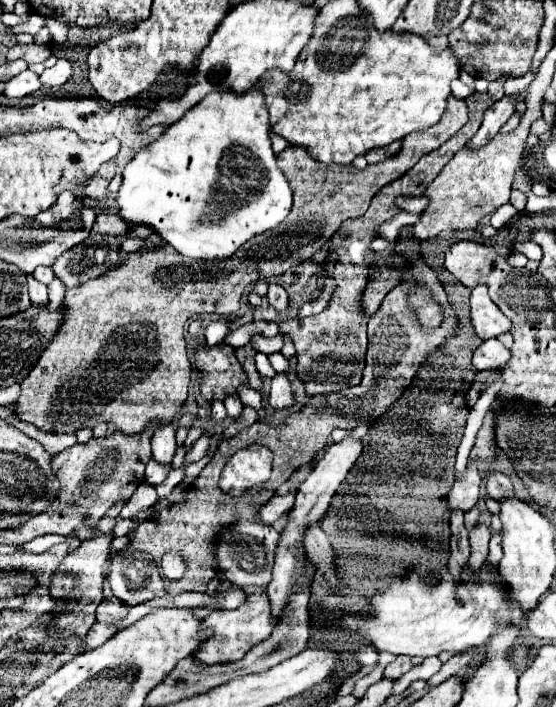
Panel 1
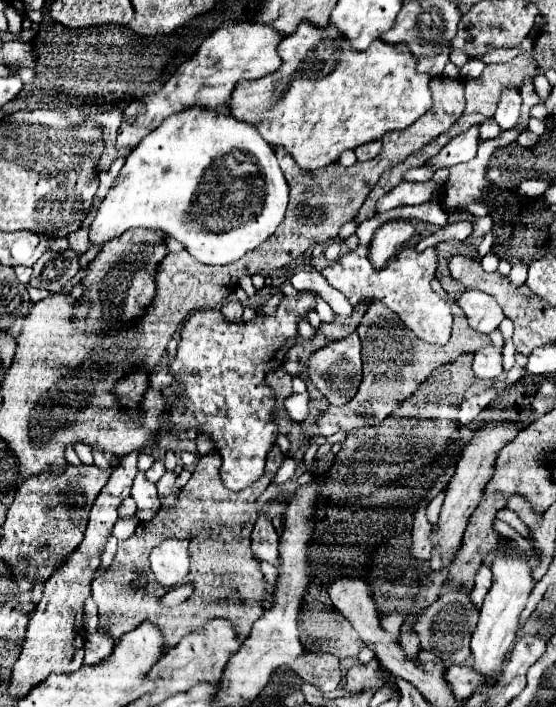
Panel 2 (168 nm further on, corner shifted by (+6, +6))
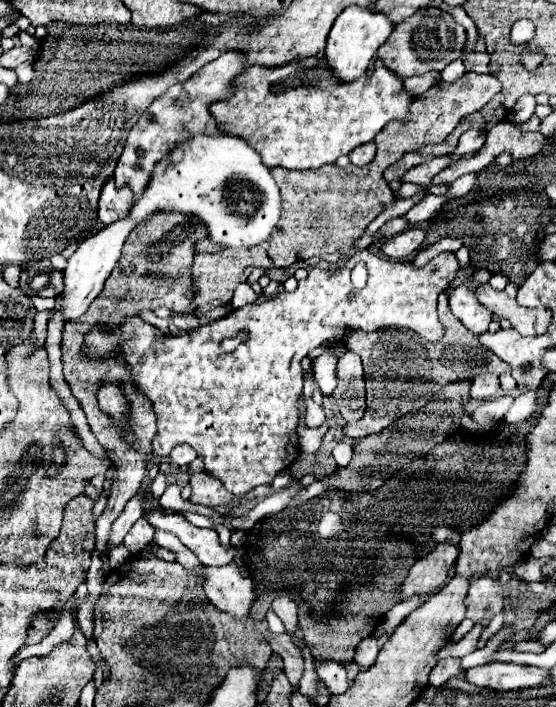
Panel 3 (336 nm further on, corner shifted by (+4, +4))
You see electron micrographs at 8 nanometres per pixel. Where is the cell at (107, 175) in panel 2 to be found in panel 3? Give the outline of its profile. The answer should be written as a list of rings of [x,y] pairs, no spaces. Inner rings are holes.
[[[108,179],[108,183],[104,183],[102,193],[100,193],[100,201],[98,201],[98,217],[104,225],[124,217],[124,213],[130,209],[134,197],[132,191],[128,187],[116,187],[114,179]]]

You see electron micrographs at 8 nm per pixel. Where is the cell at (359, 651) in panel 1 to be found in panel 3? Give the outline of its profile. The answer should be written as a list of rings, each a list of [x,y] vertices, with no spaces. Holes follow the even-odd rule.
[[[366,637],[366,639],[362,639],[362,643],[358,645],[356,655],[354,655],[354,661],[356,661],[362,669],[368,669],[370,665],[374,665],[376,655],[378,655],[378,639],[376,639],[376,637]]]

